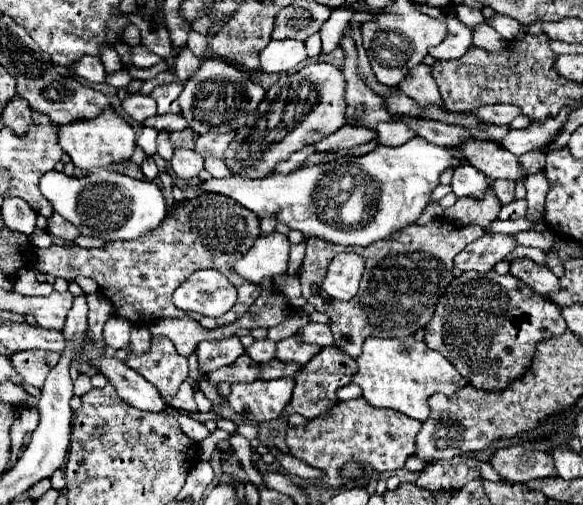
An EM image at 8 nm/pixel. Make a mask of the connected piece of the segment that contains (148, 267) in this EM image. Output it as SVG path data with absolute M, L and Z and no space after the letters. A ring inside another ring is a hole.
M202 194L190 202L186 202L184 206L176 206L176 216L170 216L166 218L156 230L150 230L148 234L144 234L142 238L136 238L136 240L126 240L126 242L110 242L106 248L92 248L92 250L86 250L86 248L80 248L80 246L74 246L74 248L64 248L64 246L56 246L52 244L50 248L40 248L36 250L36 260L34 260L34 268L38 272L44 272L44 274L54 274L58 278L66 278L66 280L72 280L76 276L88 276L92 280L98 282L100 286L100 294L106 296L114 308L116 308L116 314L118 316L124 316L128 318L130 322L138 324L138 326L144 326L144 324L150 324L154 320L160 320L160 318L184 318L184 316L190 316L194 320L198 320L204 328L212 330L212 328L218 328L218 326L224 326L224 324L232 324L236 322L240 316L244 316L248 312L248 308L254 304L254 300L258 298L260 294L260 288L254 286L254 284L248 284L246 280L240 280L238 276L234 276L232 272L232 266L238 258L242 258L254 244L254 240L260 236L260 218L254 216L254 212L242 208L238 202L234 200L228 200L226 196L220 196L220 194ZM202 268L216 268L218 272L222 272L238 290L238 300L236 304L232 306L230 312L226 312L224 316L220 318L208 318L208 316L202 316L202 314L194 314L194 312L182 312L174 306L172 302L172 292L196 270L202 270Z

